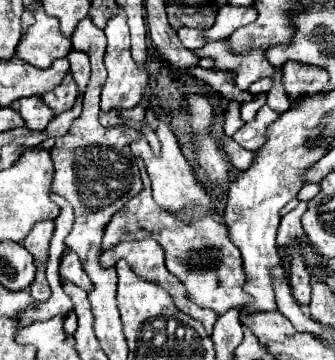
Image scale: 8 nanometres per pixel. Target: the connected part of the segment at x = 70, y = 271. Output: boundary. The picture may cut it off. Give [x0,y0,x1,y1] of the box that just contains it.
[60,250,92,292]

